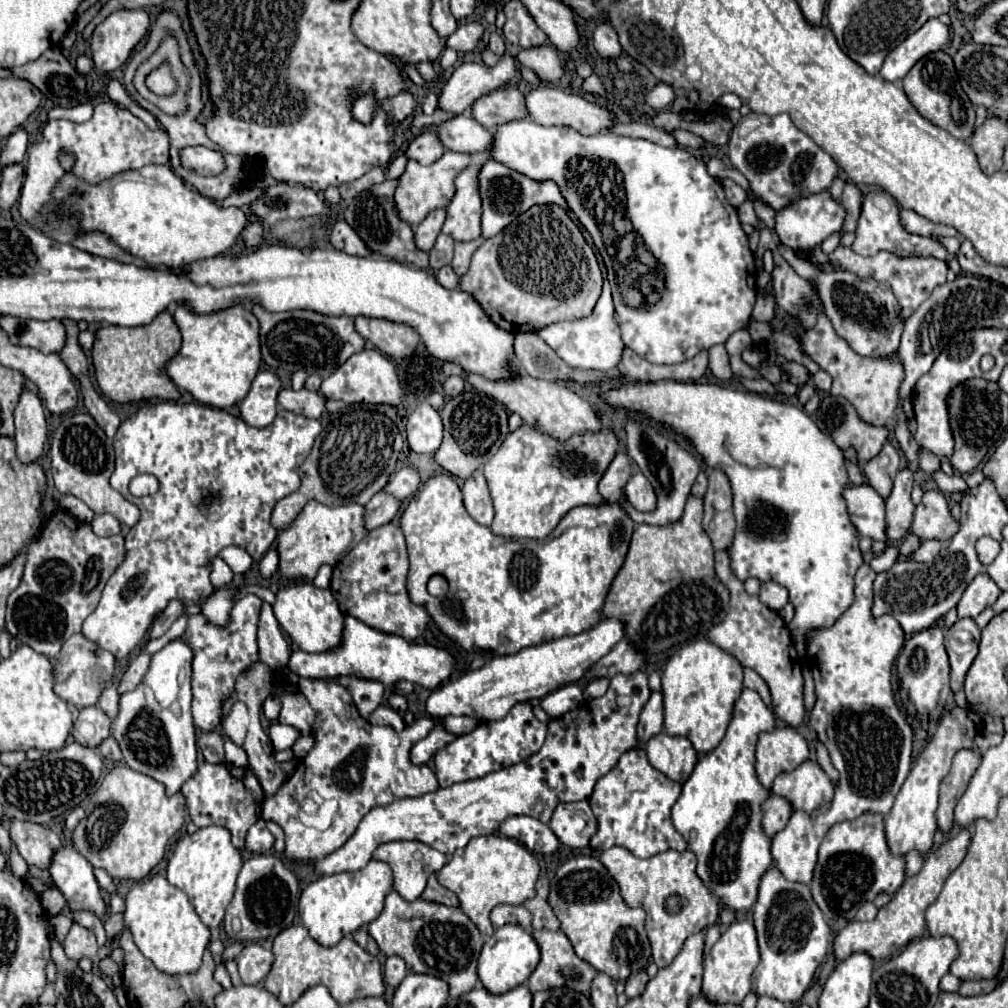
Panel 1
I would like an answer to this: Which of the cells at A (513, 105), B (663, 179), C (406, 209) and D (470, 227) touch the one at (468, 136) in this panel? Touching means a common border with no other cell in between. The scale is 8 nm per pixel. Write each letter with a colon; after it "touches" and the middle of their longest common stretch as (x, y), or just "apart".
A: touches (479, 123)
B: touches (489, 143)
C: touches (458, 151)
D: touches (479, 152)

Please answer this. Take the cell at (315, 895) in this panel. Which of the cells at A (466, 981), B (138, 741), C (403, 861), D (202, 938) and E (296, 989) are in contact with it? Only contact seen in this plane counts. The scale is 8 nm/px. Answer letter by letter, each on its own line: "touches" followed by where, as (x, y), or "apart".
A: touches (382, 910)
B: apart
C: touches (389, 866)
D: apart
E: touches (319, 942)

